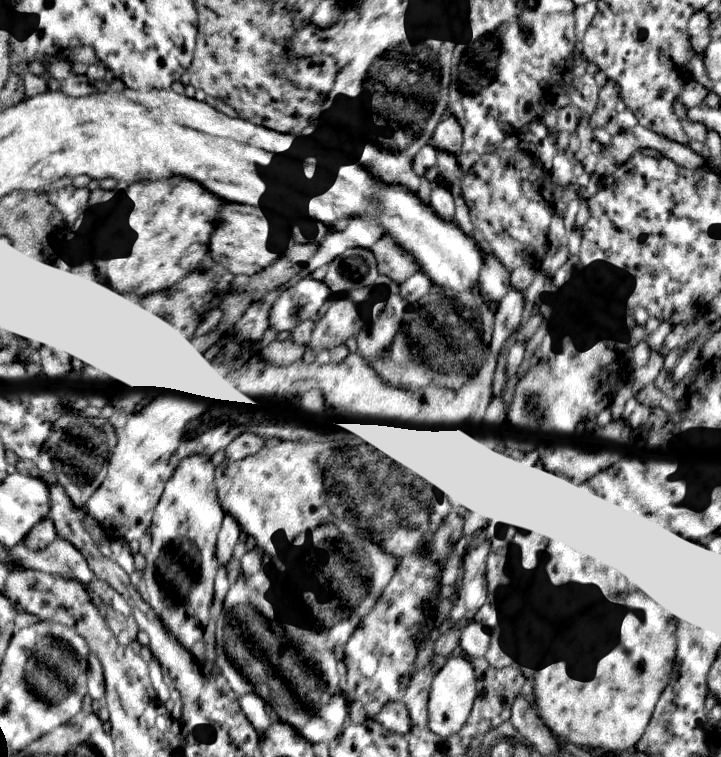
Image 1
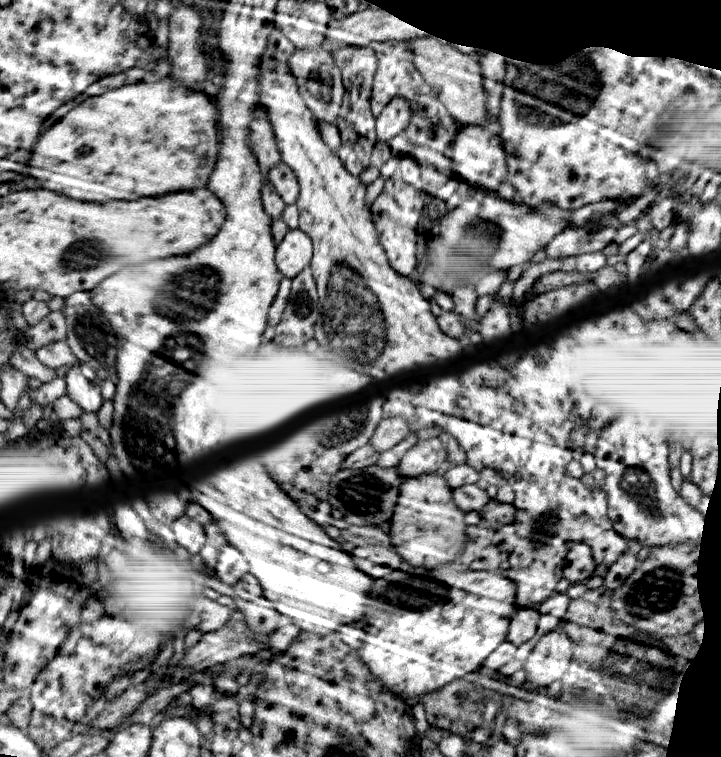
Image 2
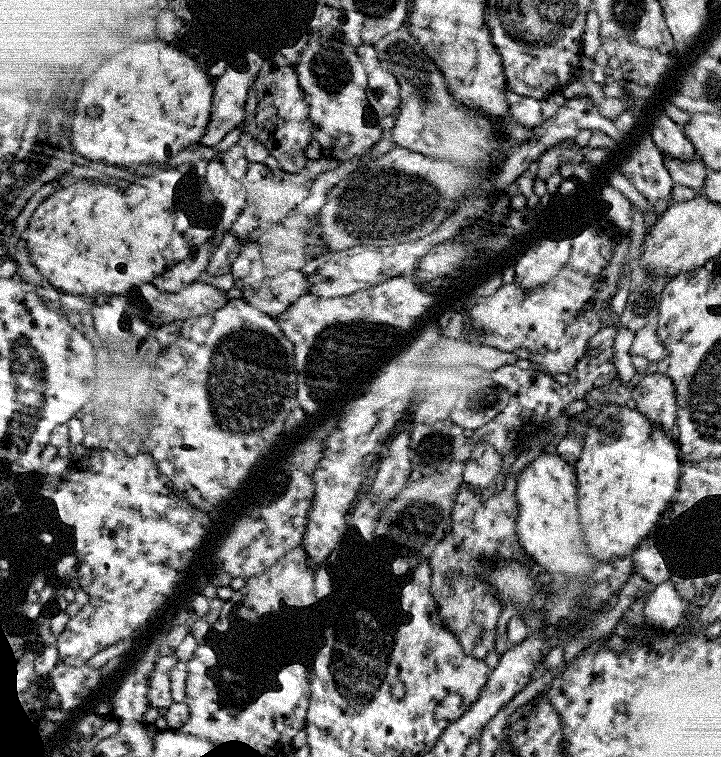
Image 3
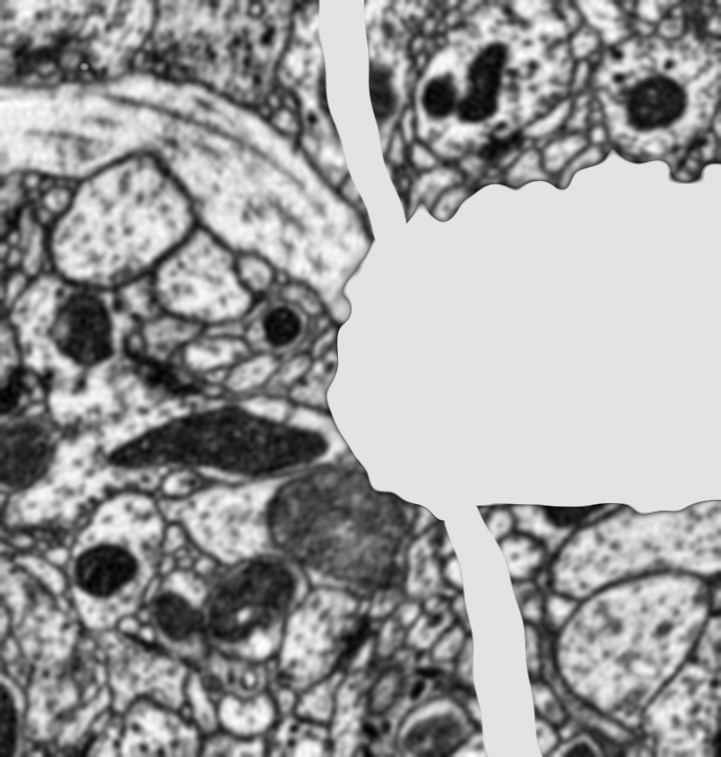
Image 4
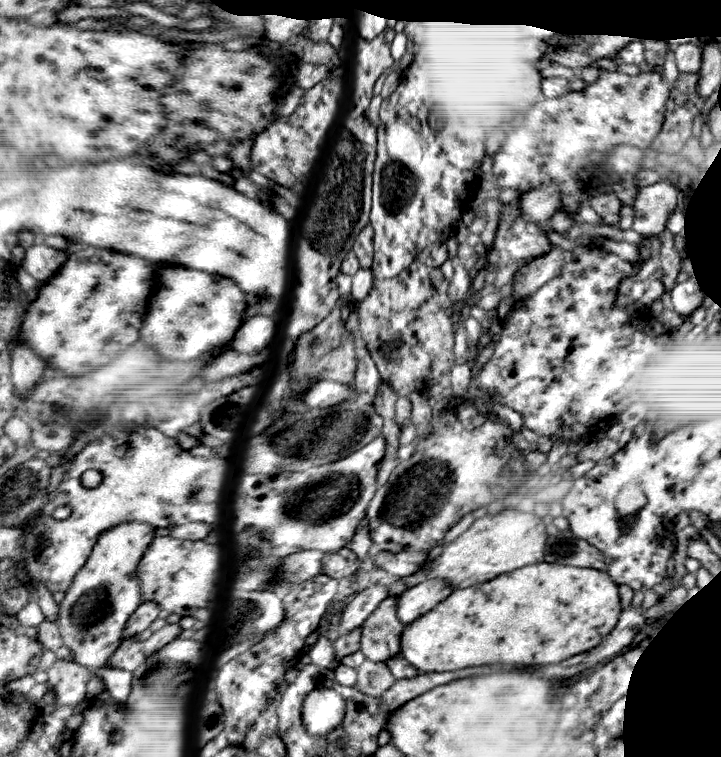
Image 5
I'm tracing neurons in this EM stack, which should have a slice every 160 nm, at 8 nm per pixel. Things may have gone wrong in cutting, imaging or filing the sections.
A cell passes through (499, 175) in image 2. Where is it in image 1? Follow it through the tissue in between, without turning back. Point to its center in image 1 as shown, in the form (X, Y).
(332, 719)

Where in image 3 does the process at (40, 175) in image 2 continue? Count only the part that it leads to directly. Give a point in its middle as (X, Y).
(145, 103)

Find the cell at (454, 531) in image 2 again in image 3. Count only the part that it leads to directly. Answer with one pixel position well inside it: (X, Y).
(548, 525)

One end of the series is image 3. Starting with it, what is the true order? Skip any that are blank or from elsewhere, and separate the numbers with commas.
3, 5, 1, 4, 2

